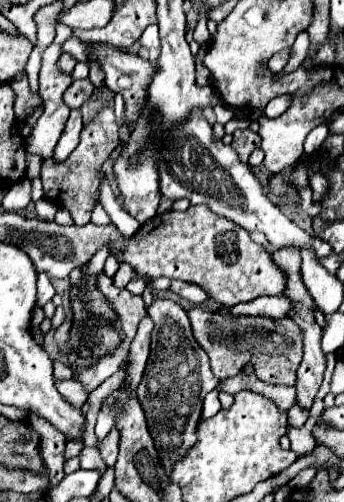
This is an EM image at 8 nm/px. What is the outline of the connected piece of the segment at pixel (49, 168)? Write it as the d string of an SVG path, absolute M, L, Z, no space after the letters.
M103 108L83 128L79 146L69 154L67 160L63 160L63 162L45 160L45 164L43 164L43 170L41 170L41 182L43 182L43 192L45 192L43 198L67 208L77 226L88 223L95 204L99 204L99 186L101 186L101 180L105 178L105 172L101 170L101 166L109 160L111 152L119 146L117 130L119 130L119 126L115 122L113 110Z

